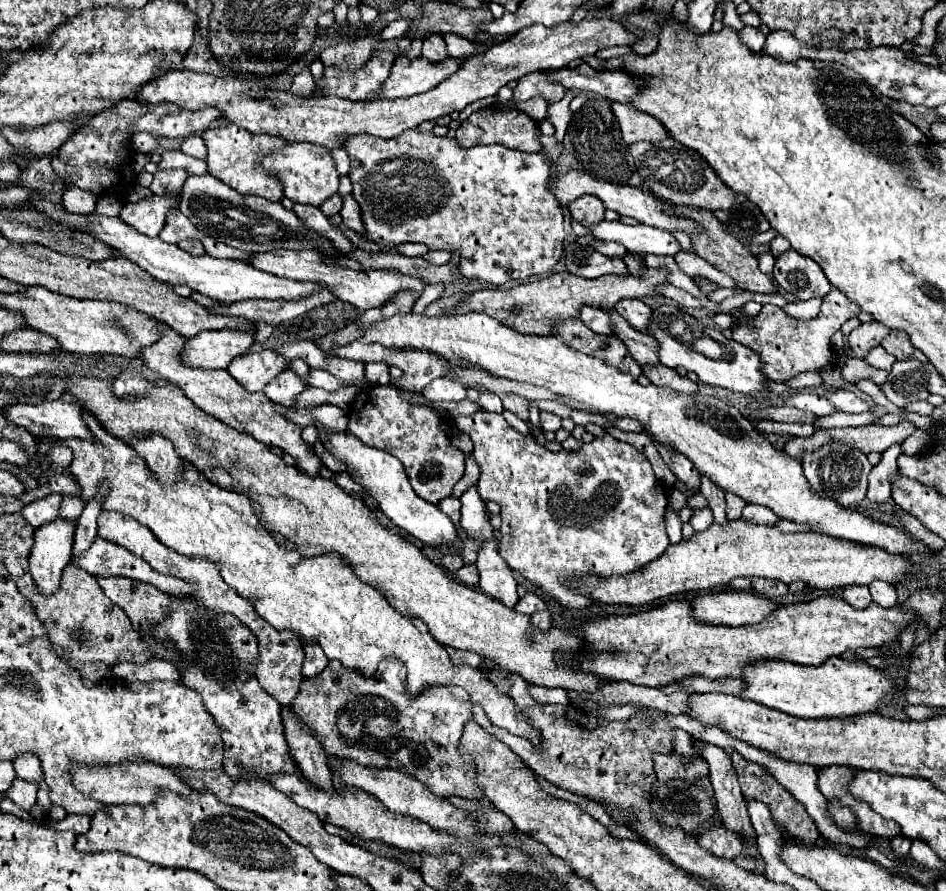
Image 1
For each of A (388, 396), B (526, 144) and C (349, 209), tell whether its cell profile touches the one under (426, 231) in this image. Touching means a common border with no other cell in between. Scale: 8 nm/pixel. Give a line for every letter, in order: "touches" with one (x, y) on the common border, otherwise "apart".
A: apart
B: touches (495, 143)
C: touches (360, 213)

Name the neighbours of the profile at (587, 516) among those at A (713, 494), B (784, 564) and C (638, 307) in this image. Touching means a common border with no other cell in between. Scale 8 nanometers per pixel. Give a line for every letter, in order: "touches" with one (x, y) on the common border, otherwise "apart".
A: apart
B: touches (613, 576)
C: apart

